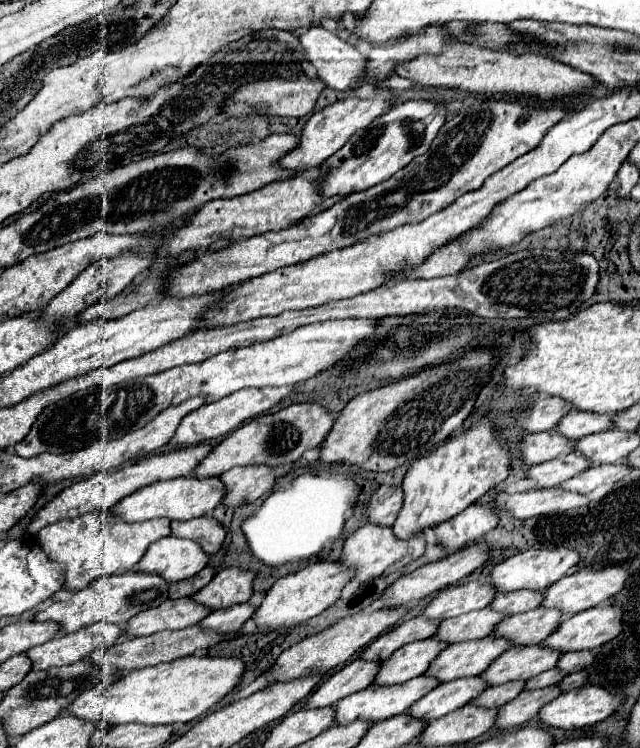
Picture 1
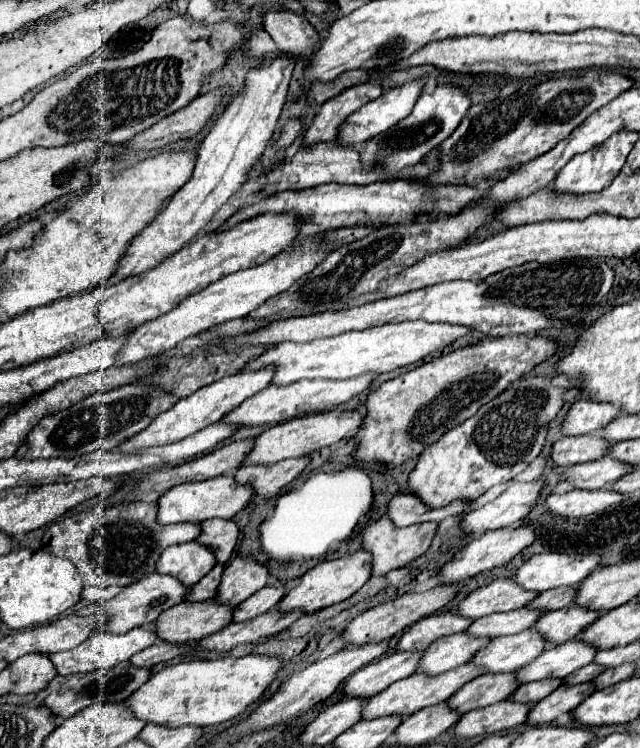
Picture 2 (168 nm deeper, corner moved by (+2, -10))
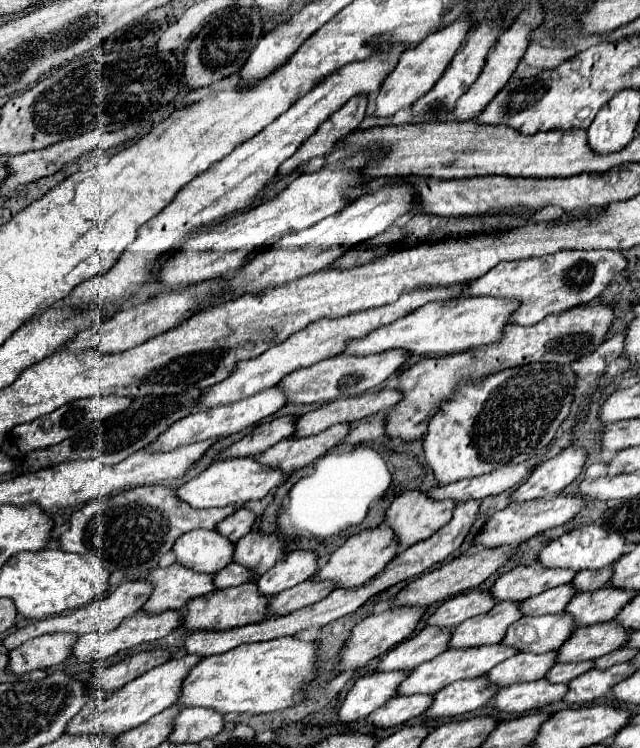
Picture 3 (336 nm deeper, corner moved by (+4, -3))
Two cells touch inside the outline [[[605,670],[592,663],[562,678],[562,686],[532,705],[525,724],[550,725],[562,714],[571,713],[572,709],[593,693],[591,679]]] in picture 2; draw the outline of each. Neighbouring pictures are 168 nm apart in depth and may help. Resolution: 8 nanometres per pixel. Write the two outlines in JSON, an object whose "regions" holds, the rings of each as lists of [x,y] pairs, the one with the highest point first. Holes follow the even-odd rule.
{"regions":[[[[593,663],[588,666],[583,666],[583,668],[579,668],[579,670],[575,670],[575,672],[562,678],[562,685],[571,687],[574,685],[585,684],[585,682],[590,682],[592,678],[595,678],[595,676],[598,676],[600,672],[605,670],[604,667],[598,667]]],[[[590,682],[585,684],[559,686],[554,692],[535,702],[527,713],[525,724],[530,725],[550,725],[565,713],[571,713],[582,700],[588,698],[593,693],[594,687]]]]}

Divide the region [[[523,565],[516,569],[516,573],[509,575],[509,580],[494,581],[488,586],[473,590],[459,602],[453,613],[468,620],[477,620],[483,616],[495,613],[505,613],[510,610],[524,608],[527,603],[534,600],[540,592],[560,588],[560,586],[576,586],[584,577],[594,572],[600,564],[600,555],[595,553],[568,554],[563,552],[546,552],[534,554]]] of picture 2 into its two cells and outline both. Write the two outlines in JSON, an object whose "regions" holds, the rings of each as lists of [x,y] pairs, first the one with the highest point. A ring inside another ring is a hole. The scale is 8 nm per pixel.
{"regions":[[[[546,552],[534,554],[512,576],[524,591],[546,592],[560,586],[576,586],[600,564],[595,553],[568,554]]],[[[513,576],[507,577],[509,580],[499,580],[495,577],[488,586],[473,590],[459,602],[453,613],[473,621],[489,614],[524,608],[538,596],[537,592],[524,591],[520,588]]]]}

